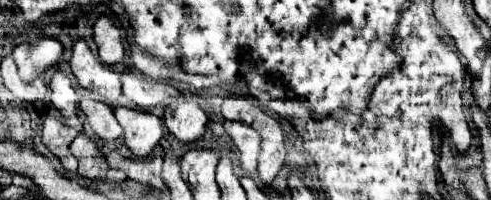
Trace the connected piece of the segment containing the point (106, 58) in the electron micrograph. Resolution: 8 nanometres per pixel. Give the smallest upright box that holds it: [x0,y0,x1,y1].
[93,16,125,64]

